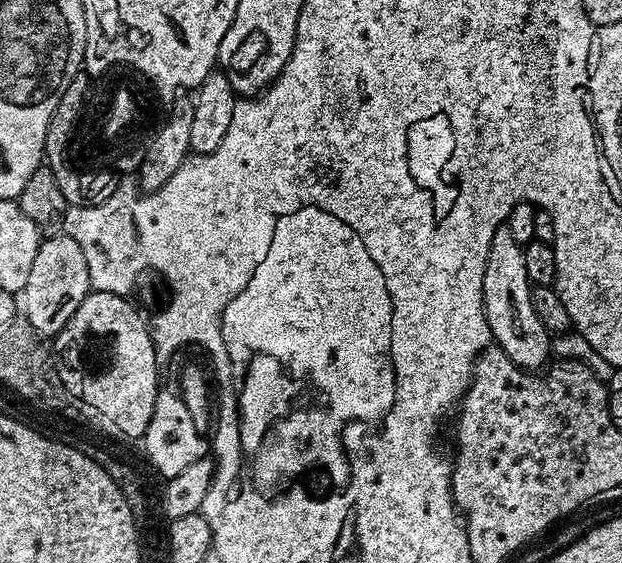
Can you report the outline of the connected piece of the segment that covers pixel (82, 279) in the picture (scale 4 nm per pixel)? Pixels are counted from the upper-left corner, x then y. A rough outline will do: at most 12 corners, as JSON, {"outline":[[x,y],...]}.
{"outline":[[80,244],[39,245],[26,317],[57,335],[91,290]]}

